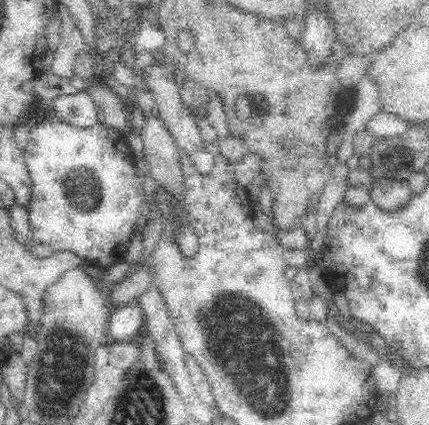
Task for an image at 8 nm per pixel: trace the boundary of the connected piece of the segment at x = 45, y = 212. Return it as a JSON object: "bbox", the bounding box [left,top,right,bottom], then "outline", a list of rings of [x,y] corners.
{"bbox":[22,111,145,269],"outline":[[[52,111],[49,117],[42,117],[34,127],[27,131],[27,144],[22,150],[24,161],[34,182],[32,190],[32,199],[27,205],[29,213],[30,229],[32,230],[32,245],[45,244],[53,251],[70,251],[86,259],[88,264],[96,265],[102,269],[108,269],[111,265],[116,265],[124,261],[124,255],[129,248],[129,241],[132,239],[135,230],[135,221],[141,209],[141,204],[145,201],[144,188],[142,187],[142,178],[136,175],[136,158],[126,142],[125,135],[116,128],[98,124],[89,128],[74,128],[66,125],[57,114]]]}

